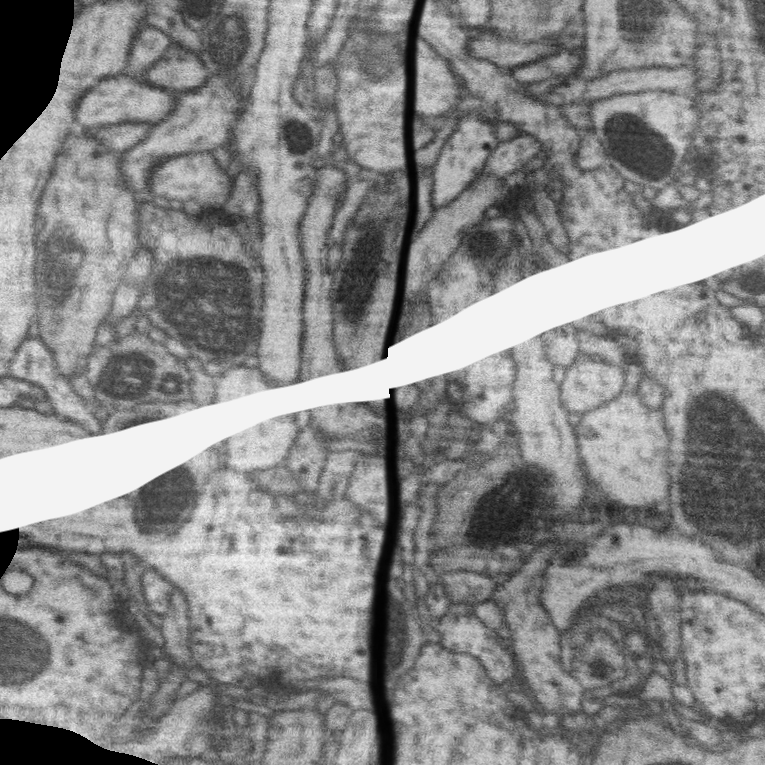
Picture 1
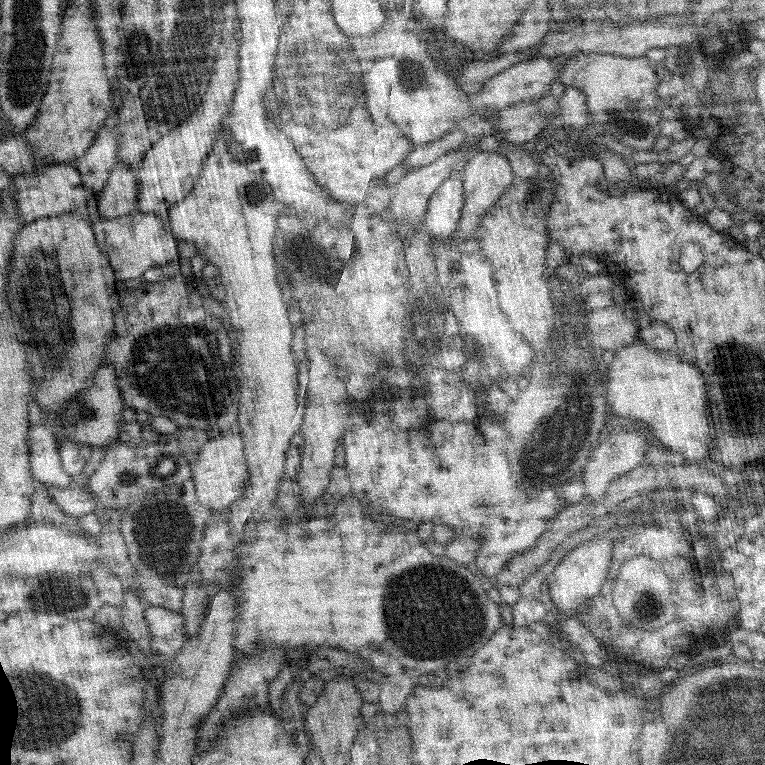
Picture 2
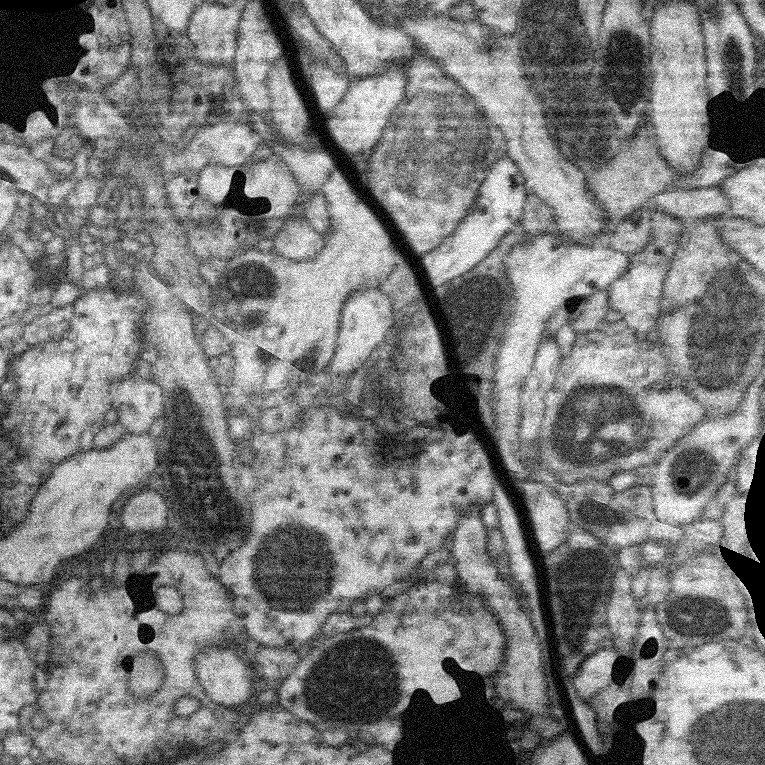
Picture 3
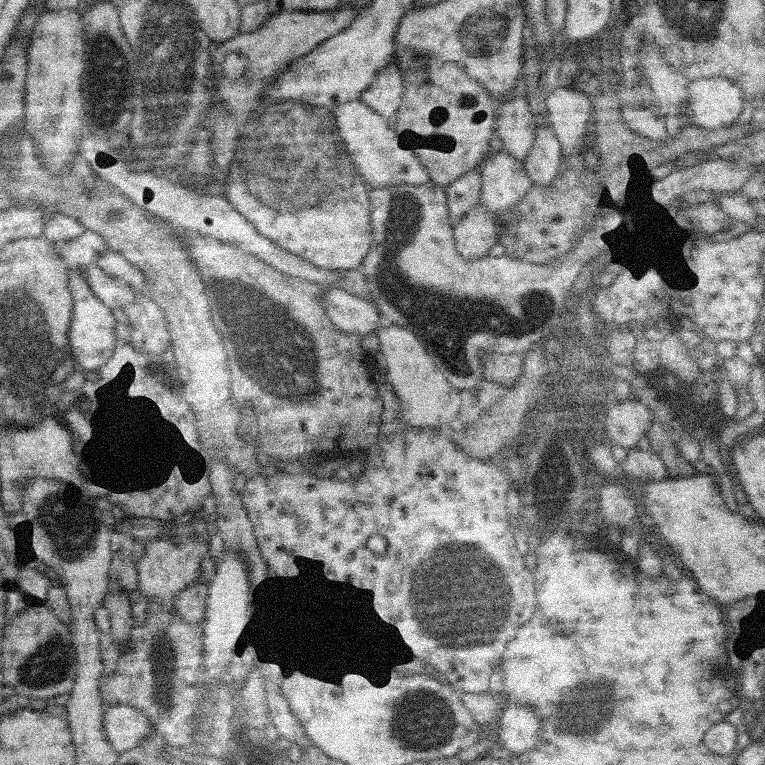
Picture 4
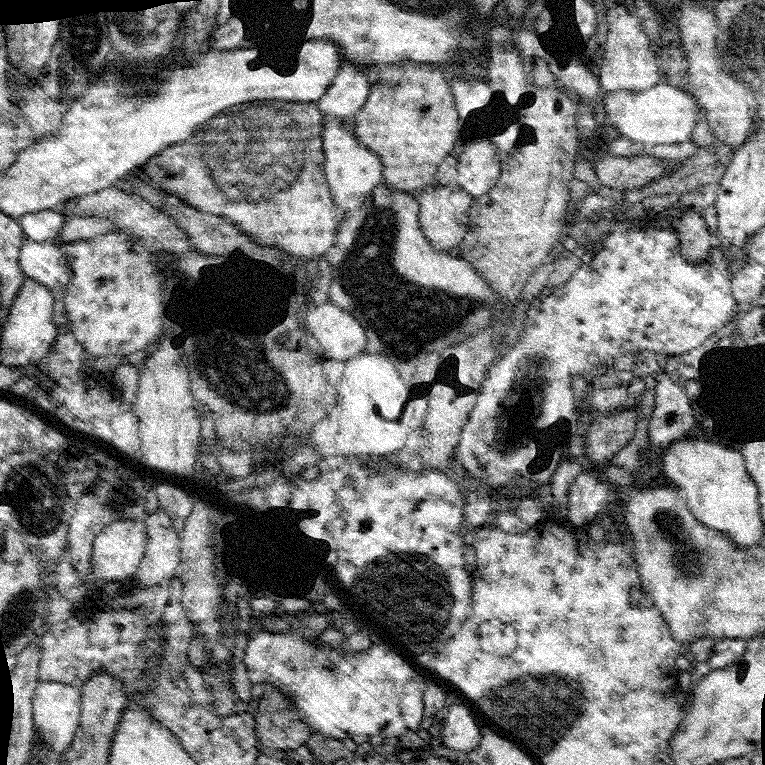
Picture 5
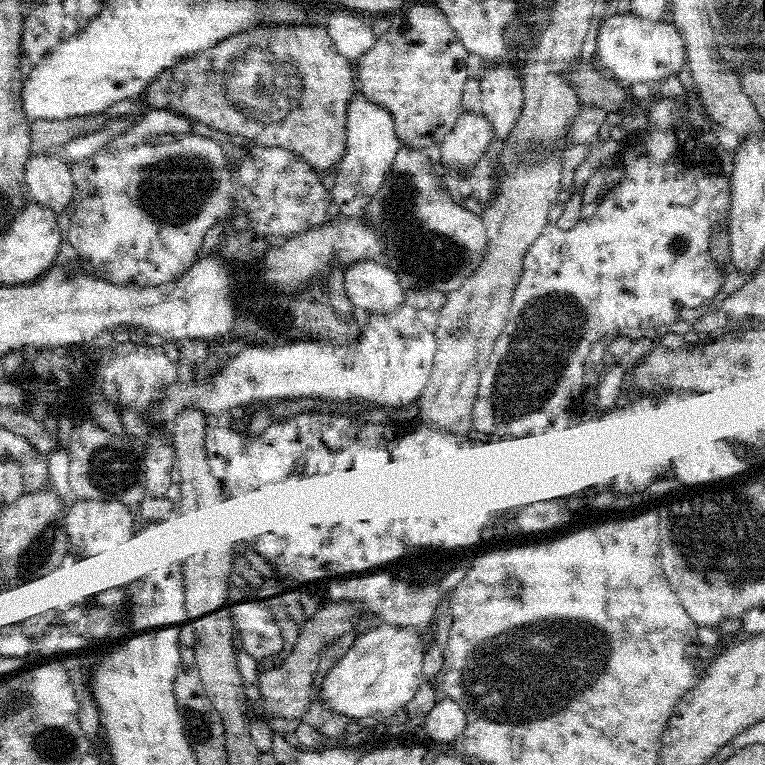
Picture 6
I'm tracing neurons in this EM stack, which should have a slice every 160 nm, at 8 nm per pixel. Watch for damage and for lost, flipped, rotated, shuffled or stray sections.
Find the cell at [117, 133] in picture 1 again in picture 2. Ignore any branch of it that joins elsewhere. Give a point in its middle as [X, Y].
[123, 189]

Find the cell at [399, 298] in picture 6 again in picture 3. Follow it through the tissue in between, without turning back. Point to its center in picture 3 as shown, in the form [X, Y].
[500, 195]

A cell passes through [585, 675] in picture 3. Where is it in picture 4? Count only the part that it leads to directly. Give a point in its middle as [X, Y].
[124, 728]

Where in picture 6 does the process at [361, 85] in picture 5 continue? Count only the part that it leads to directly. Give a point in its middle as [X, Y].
[351, 37]

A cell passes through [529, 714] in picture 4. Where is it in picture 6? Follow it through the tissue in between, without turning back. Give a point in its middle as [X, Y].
[446, 723]

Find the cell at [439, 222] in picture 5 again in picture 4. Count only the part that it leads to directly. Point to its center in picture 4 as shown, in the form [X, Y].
[476, 232]

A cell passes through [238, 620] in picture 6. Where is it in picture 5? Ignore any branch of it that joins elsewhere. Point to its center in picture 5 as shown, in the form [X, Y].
[377, 693]

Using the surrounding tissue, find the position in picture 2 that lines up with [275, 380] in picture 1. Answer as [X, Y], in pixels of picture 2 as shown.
[273, 436]

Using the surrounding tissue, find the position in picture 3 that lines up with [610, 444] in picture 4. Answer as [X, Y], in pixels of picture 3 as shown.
[134, 418]

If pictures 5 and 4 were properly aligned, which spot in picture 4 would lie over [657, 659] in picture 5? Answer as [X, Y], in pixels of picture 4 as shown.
[712, 640]

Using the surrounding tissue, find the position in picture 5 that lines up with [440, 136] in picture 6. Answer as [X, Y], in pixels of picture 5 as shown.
[422, 185]

